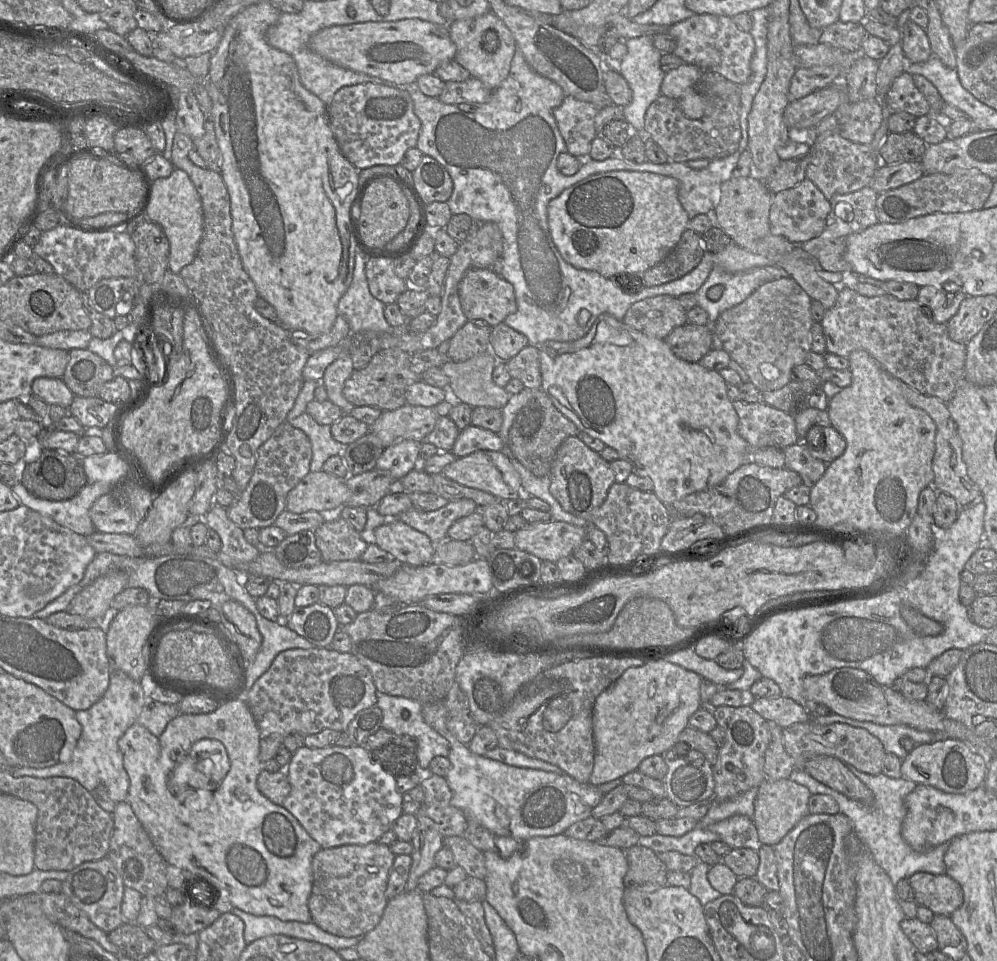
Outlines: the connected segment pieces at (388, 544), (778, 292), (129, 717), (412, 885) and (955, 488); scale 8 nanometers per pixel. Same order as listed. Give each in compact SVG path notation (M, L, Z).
M388 519L386 524L376 528L367 543L375 543L394 559L412 567L431 563L436 549L426 534L398 519Z
M790 277L780 278L763 284L746 300L720 314L715 323L715 331L723 350L739 364L748 375L750 382L760 391L781 389L793 380L793 368L804 364L810 350L810 329L814 323L810 307L812 299Z
M111 669L109 686L102 698L90 708L76 711L82 732L71 759L45 768L11 767L10 773L14 777L69 777L79 782L89 792L98 785L104 785L114 802L125 801L130 780L124 768L123 754L118 747L118 741L126 730L136 723L143 708L153 702L150 698L152 689L153 686L148 682L146 675L138 682L121 671Z
M423 807L415 816L417 825L411 840L412 864L405 891L418 890L419 878L435 867L435 855L444 846L444 837L439 833L436 823L426 815Z
M893 377L893 386L897 387L897 391L910 405L924 410L935 422L935 452L932 462L934 480L932 486L938 492L945 492L952 496L961 507L966 507L981 492L968 475L967 466L962 457L961 441L947 403L937 397L922 394L895 377Z

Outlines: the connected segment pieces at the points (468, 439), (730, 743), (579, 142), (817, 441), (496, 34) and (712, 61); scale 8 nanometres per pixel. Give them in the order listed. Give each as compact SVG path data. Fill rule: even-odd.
M472 424L461 430L451 452L458 458L478 450L502 451L497 433Z
M750 705L740 707L719 706L712 709L717 726L725 731L725 743L718 750L718 759L713 766L714 796L712 800L723 802L733 799L746 791L757 788L765 779L763 771L764 754L770 742L769 723L755 712Z
M565 96L562 103L554 109L553 116L565 141L566 152L575 157L589 157L592 141L598 136L594 125L598 112L599 107L596 105L577 100L572 96Z
M812 426L801 443L812 457L830 463L840 457L846 449L845 438L832 426Z
M492 12L450 22L450 38L456 46L455 60L465 68L472 78L480 80L490 90L496 90L509 75L516 51L516 42L511 31Z
M696 14L671 25L667 34L676 43L673 54L685 63L695 65L702 70L716 72L738 85L748 80L755 49L754 39L750 32L742 31L730 16Z

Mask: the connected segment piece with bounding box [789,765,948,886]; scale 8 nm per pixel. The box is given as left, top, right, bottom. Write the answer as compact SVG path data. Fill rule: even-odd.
M852 765L846 766L872 791L874 799L871 804L852 800L820 783L803 770L794 769L789 779L808 788L811 794L830 795L837 802L839 813L842 813L852 822L853 832L868 848L875 862L887 873L894 886L901 879L908 879L916 872L928 872L934 875L946 874L944 856L948 843L927 850L916 851L905 842L901 835L901 825L906 814L904 800L915 789L917 783L903 777L891 778L882 773L871 775L857 770Z

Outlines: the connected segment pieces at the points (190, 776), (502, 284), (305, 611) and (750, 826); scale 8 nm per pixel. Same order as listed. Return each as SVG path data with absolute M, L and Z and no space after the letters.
M218 740L197 741L189 753L176 763L167 788L173 794L181 794L190 787L216 789L229 769L227 750Z
M493 269L469 270L459 284L459 299L469 321L494 327L516 312L513 285Z
M321 604L295 608L286 619L285 625L317 648L328 648L340 629L334 609Z
M733 815L707 828L719 835L719 841L732 849L749 848L759 851L762 846L753 820L744 815Z

